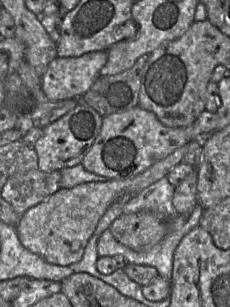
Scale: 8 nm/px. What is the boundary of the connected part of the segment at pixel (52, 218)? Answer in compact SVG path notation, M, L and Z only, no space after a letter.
M187 145L182 146L134 177L110 179L105 182L86 182L72 188L60 188L44 201L28 209L18 220L16 232L20 242L29 251L51 264L68 266L78 262L98 221L108 207L122 195L136 195L167 177L176 165L183 162L186 151Z

